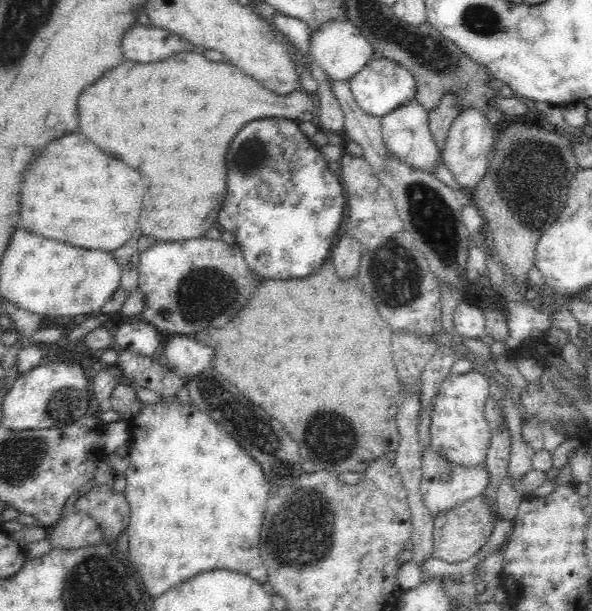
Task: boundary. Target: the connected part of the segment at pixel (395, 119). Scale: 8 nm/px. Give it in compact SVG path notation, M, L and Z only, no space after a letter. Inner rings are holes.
M415 99L403 101L397 108L380 116L383 142L402 163L415 166L431 173L436 162L441 159L441 151L431 136L428 112Z

